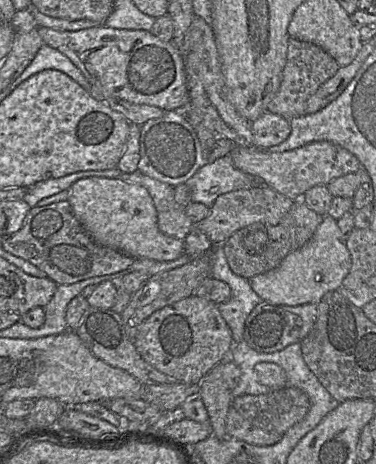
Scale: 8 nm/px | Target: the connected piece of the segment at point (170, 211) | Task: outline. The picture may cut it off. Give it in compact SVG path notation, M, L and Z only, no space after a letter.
M139 170L133 173L121 173L118 179L143 186L156 208L159 230L165 235L184 241L194 224L186 216L185 208L175 201L174 187Z

